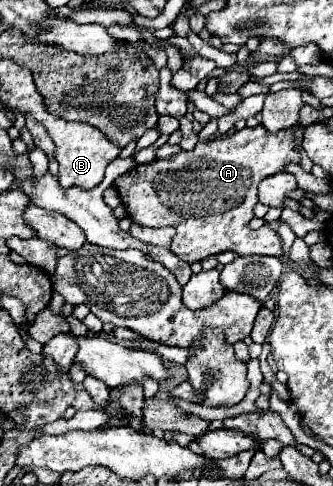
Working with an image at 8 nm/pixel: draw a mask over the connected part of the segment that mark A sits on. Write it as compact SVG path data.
M260 124L256 128L244 128L234 136L198 142L194 150L182 150L170 160L154 160L132 168L116 180L116 188L132 222L152 228L176 228L172 252L188 264L226 250L234 250L240 256L282 256L278 234L272 228L250 230L248 222L258 202L258 184L282 172L288 164L300 164L296 138L302 130L304 126L296 124L272 134Z

